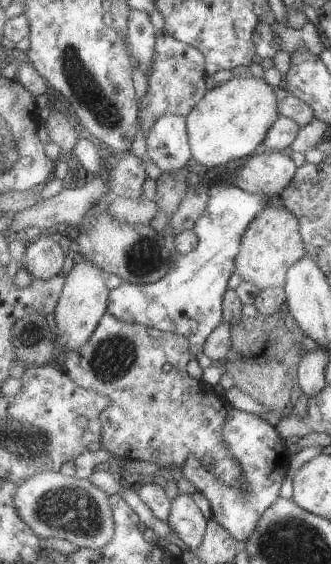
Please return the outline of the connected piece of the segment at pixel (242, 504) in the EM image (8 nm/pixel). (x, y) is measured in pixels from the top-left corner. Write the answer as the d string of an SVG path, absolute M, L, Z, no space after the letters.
M231 407L228 408L228 415L222 425L222 441L228 447L230 455L240 465L246 491L222 485L212 473L201 467L194 457L188 458L180 469L180 477L192 483L196 492L208 501L212 521L216 521L221 528L226 529L241 547L250 537L252 529L256 529L260 513L264 513L279 497L280 485L287 476L291 455L275 427L266 423L260 415L245 413Z

